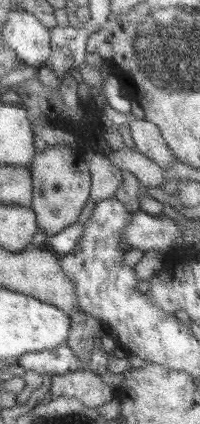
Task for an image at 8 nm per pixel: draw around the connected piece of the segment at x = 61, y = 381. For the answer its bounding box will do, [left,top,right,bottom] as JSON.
[48,370,116,408]

